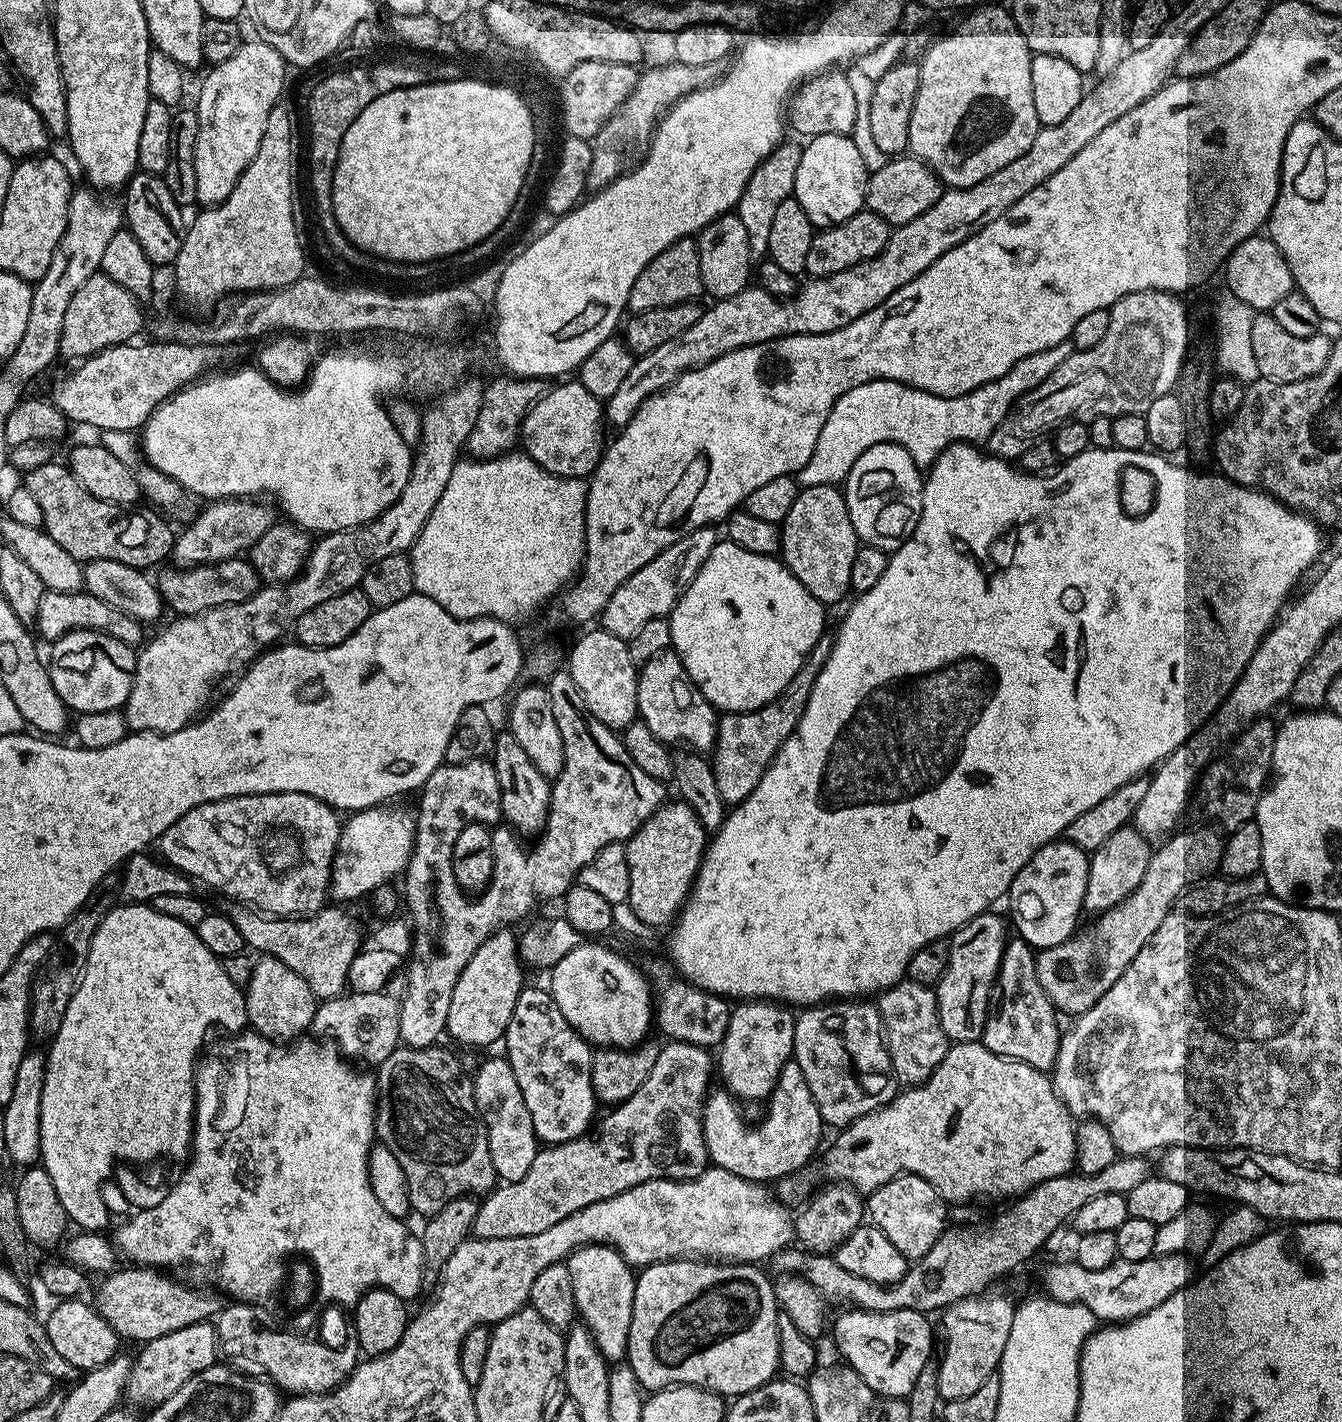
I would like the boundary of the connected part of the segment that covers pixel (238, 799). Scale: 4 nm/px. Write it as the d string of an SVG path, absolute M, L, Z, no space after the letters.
M279 792L278 794L258 794L257 796L231 796L225 800L215 800L214 802L206 802L202 806L194 806L194 810L190 810L186 814L182 814L182 818L178 818L178 822L174 822L174 826L170 826L170 830L166 830L160 836L158 841L159 855L163 857L167 863L171 864L180 872L185 872L192 877L193 881L209 884L212 888L217 888L220 892L232 896L233 901L243 902L265 914L274 916L283 916L285 918L295 918L298 916L310 916L320 908L325 907L330 900L330 885L332 883L332 863L334 862L334 854L338 846L338 838L342 827L342 820L337 809L332 808L328 804L323 804L321 800L314 799L310 794L302 794L301 792Z

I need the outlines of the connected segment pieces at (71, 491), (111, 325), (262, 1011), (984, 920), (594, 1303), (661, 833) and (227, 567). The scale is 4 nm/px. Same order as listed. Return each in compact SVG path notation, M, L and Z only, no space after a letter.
M67 463L38 466L38 470L26 473L22 484L30 490L30 494L34 494L42 510L43 531L48 532L62 550L68 551L78 561L109 560L141 570L152 570L163 565L172 555L177 533L172 532L173 525L159 511L132 512L136 510L94 498L94 494L87 492L82 482L78 482L78 478L68 471Z
M98 271L82 285L82 290L70 298L70 307L62 321L60 338L61 357L76 356L87 358L100 352L103 348L112 348L116 344L127 344L135 341L144 324L144 312L140 309L141 301L132 296L114 278Z
M265 955L255 961L244 988L244 1001L251 1031L260 1033L269 1042L291 1042L303 1037L312 1027L318 1003L314 990L299 974L278 962L278 958Z
M989 910L983 912L981 916L976 916L970 922L963 924L957 932L953 932L950 937L950 962L946 966L946 970L942 974L942 978L934 986L934 991L936 994L936 1005L938 1006L938 1022L942 1022L942 1030L946 1035L948 1035L949 1041L958 1044L975 1044L977 1041L983 1037L984 1027L986 1026L986 1018L988 1017L988 1002L993 999L994 996L994 985L996 982L996 975L1000 969L1000 963L1002 962L1002 954L1004 953L1004 947L1008 945L1010 939L1010 928L1000 916L995 916L995 911Z
M585 1244L577 1248L566 1263L574 1282L574 1302L579 1319L590 1330L605 1360L623 1361L628 1354L637 1273L610 1244Z
M680 798L674 800L673 804L671 802L661 804L660 809L650 814L644 825L624 844L626 866L630 866L628 905L652 930L664 927L667 929L679 916L681 908L688 901L688 894L692 890L692 882L700 869L706 847L706 829L699 821L698 814Z
M248 558L220 560L217 564L196 564L193 568L164 566L156 574L154 583L160 592L160 599L169 609L173 608L176 616L193 616L211 608L220 608L223 604L246 602L246 598L262 587L260 575Z

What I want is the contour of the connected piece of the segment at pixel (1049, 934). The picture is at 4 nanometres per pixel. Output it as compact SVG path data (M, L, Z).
M1061 838L1042 846L1030 862L1018 870L1008 888L1006 905L1012 911L1010 924L1015 935L1026 941L1033 950L1058 946L1077 931L1076 919L1084 912L1089 859L1089 853Z

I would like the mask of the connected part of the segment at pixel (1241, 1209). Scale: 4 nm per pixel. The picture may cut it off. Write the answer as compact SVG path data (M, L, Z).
M1196 1202L1189 1203L1188 1209L1182 1214L1178 1214L1178 1218L1174 1218L1174 1222L1166 1222L1157 1227L1157 1253L1184 1252L1185 1250L1189 1250L1188 1248L1200 1248L1213 1235L1206 1248L1204 1258L1207 1261L1207 1265L1215 1266L1219 1264L1234 1250L1264 1235L1268 1228L1267 1219L1260 1216L1253 1208L1237 1205L1233 1209L1230 1214L1221 1220L1216 1228L1216 1220L1212 1217L1210 1209L1203 1208L1202 1205L1196 1204Z

